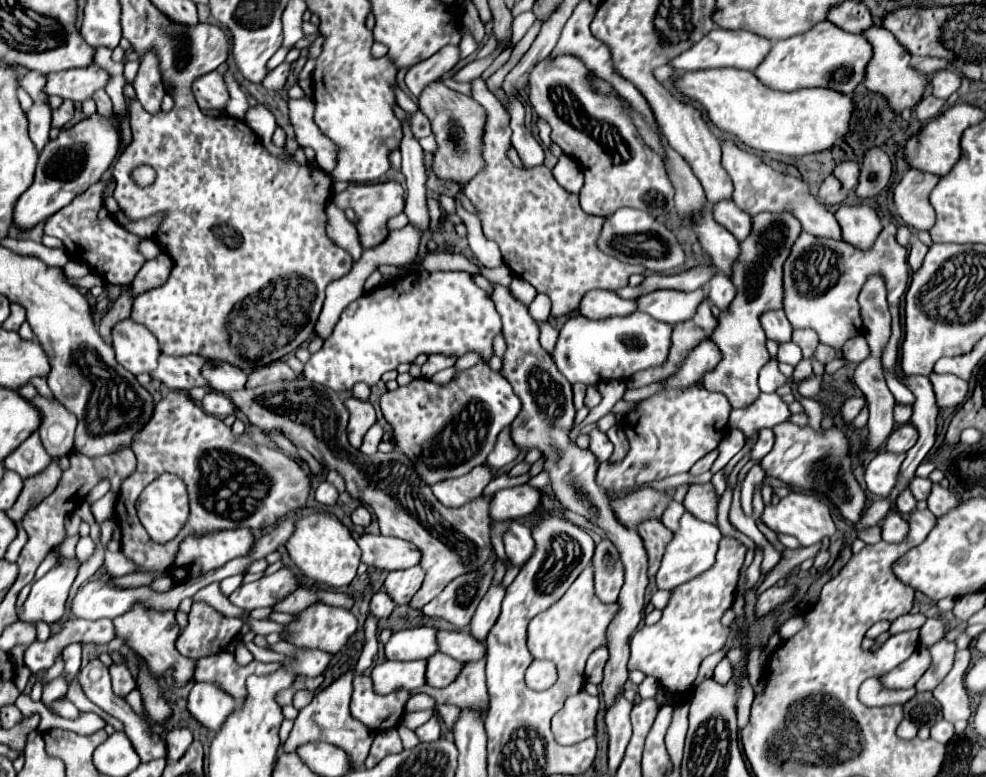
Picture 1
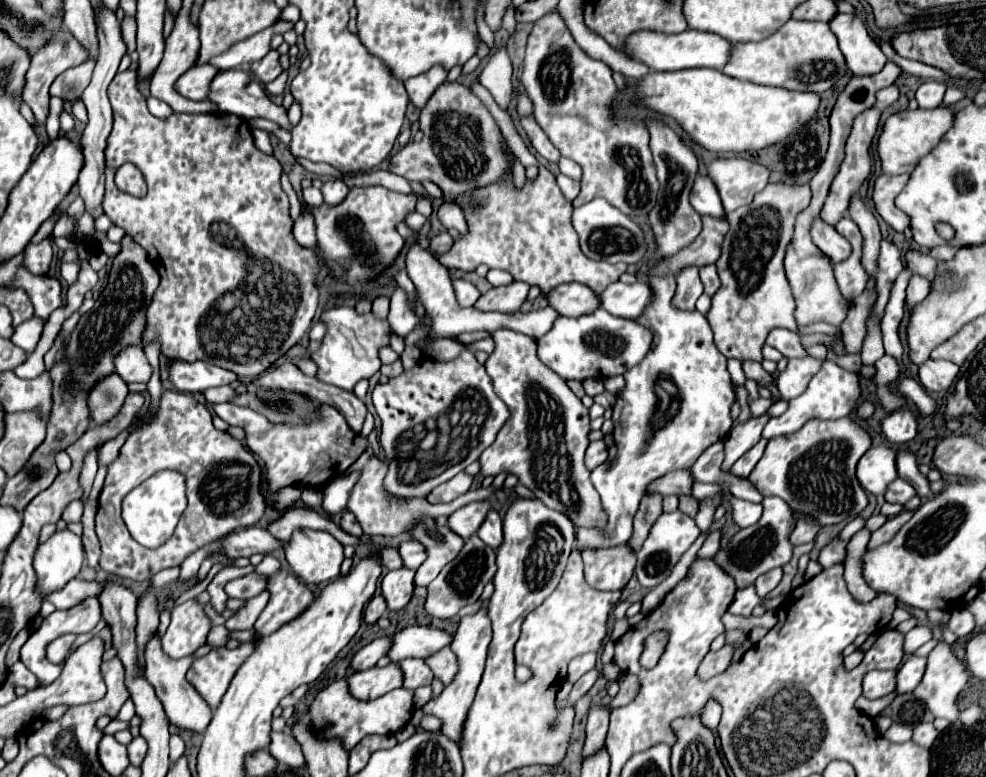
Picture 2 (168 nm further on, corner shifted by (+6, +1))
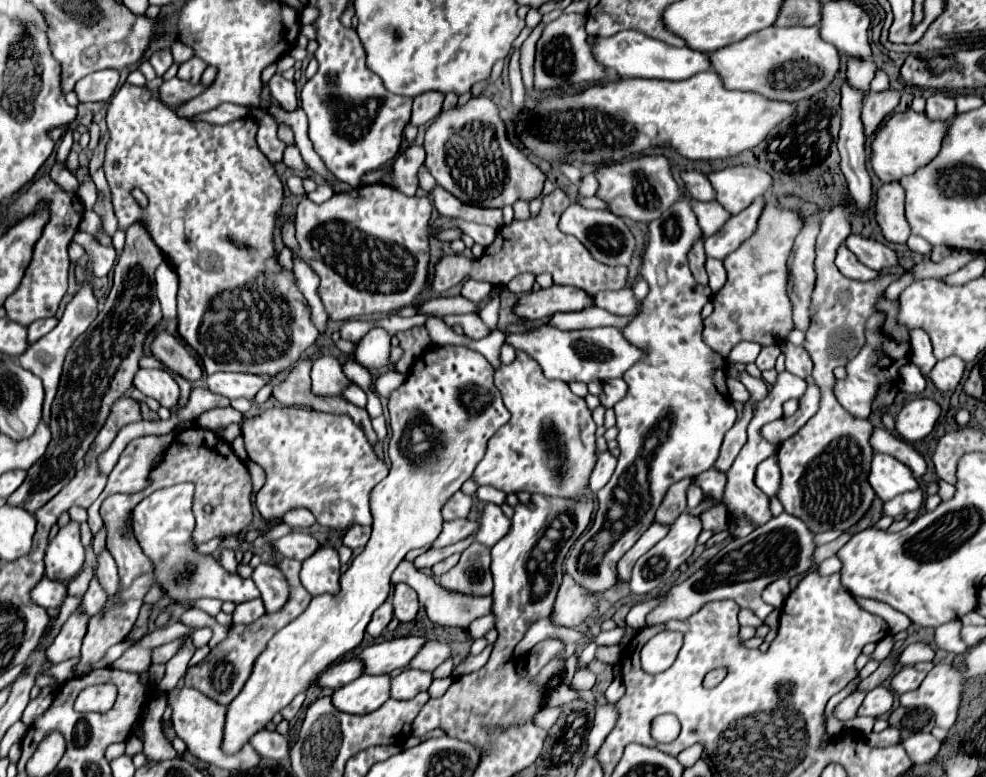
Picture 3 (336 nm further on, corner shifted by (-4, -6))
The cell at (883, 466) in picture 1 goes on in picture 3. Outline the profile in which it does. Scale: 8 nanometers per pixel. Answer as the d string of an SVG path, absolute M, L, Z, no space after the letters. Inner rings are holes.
M874 454L868 482L876 496L880 496L884 502L918 488L918 480L912 476L912 470L888 454Z

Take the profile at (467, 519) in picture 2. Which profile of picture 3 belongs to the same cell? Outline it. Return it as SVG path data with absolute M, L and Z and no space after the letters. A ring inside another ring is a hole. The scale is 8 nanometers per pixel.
M466 518L454 520L454 522L444 522L440 536L430 544L430 548L442 548L442 546L448 546L448 544L454 544L454 542L462 540L464 536L474 534L476 530L478 530L478 522L470 522Z

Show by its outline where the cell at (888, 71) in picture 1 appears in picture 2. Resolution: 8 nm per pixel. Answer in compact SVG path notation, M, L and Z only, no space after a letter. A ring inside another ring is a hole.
M838 13L830 21L832 33L838 37L840 51L846 57L848 69L858 75L876 75L882 71L886 55L878 47L878 43L868 35L866 25L860 17Z

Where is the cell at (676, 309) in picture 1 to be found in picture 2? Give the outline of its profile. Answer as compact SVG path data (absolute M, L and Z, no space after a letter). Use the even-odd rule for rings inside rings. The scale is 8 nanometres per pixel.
M618 281L600 295L602 309L606 309L612 315L628 319L638 319L640 313L644 313L644 309L652 301L654 301L654 291L644 281L636 281L632 285Z

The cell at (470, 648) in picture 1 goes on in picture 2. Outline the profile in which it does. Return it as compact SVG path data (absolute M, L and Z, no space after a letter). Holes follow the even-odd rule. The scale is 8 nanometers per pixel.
M416 625L416 627L408 627L398 631L392 637L392 653L388 653L390 661L402 661L406 657L430 657L432 653L438 653L444 647L452 645L452 635L442 631L442 629L434 629L434 627L424 627L424 625Z

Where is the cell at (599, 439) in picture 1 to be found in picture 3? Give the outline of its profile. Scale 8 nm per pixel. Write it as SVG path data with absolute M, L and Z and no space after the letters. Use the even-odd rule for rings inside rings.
M602 452L598 454L598 462L590 474L590 490L596 494L612 476L614 472L614 464L616 464L616 458L610 454L610 452Z

